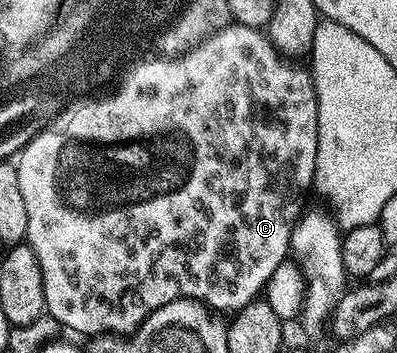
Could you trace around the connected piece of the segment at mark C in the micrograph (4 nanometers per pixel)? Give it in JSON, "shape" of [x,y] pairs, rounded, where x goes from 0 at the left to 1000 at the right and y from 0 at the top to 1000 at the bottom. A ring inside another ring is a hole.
{"shape":[[[574,71],[559,76],[544,99],[531,99],[511,119],[499,122],[474,144],[438,161],[370,161],[343,176],[307,215],[310,238],[290,258],[282,280],[229,280],[239,275],[209,275],[196,286],[179,286],[166,295],[156,314],[126,340],[106,365],[91,368],[71,399],[65,416],[48,428],[43,439],[43,501],[53,524],[53,558],[63,558],[63,603],[73,603],[73,637],[68,640],[65,697],[83,705],[93,739],[103,751],[103,785],[108,788],[108,816],[113,819],[113,881],[116,890],[149,915],[151,929],[171,926],[179,938],[191,938],[199,949],[249,949],[239,955],[320,955],[338,943],[378,898],[390,878],[408,867],[426,864],[441,847],[499,850],[504,858],[529,873],[534,884],[574,881],[589,887],[612,873],[620,858],[637,856],[640,847],[670,816],[675,796],[688,785],[688,773],[725,731],[733,700],[733,649],[743,640],[743,626],[758,603],[758,584],[743,561],[763,538],[786,527],[793,504],[793,459],[798,456],[798,263],[793,261],[793,221],[783,215],[781,198],[753,178],[730,178],[730,164],[715,161],[703,136],[683,119],[680,108],[655,79],[607,76],[599,71]],[[149,354],[149,411],[123,411],[108,405],[103,388],[113,377],[139,371]]]}

